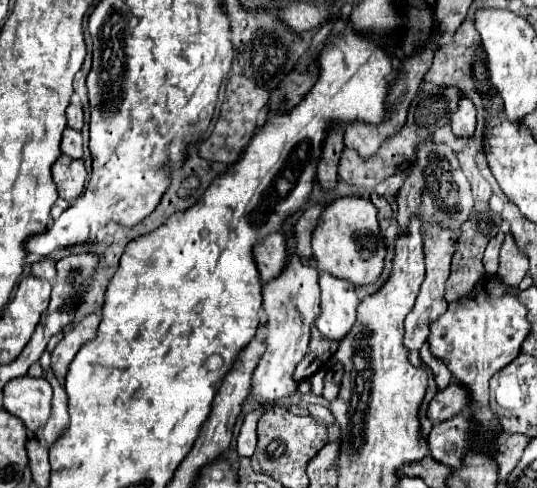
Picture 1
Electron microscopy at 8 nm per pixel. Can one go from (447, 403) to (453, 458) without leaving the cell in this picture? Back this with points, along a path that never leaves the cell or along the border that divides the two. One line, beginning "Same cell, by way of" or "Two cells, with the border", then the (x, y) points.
Two cells, with the border (434, 424), (442, 421), (447, 421), (448, 419), (451, 419), (452, 417), (459, 415), (460, 413), (467, 413)

